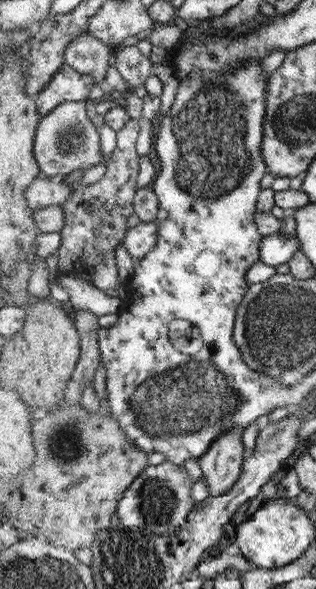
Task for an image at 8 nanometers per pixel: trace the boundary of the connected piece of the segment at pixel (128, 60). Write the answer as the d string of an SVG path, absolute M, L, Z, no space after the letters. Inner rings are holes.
M137 44L133 46L119 46L114 56L114 64L122 77L132 87L146 86L154 75L154 62L140 52Z

